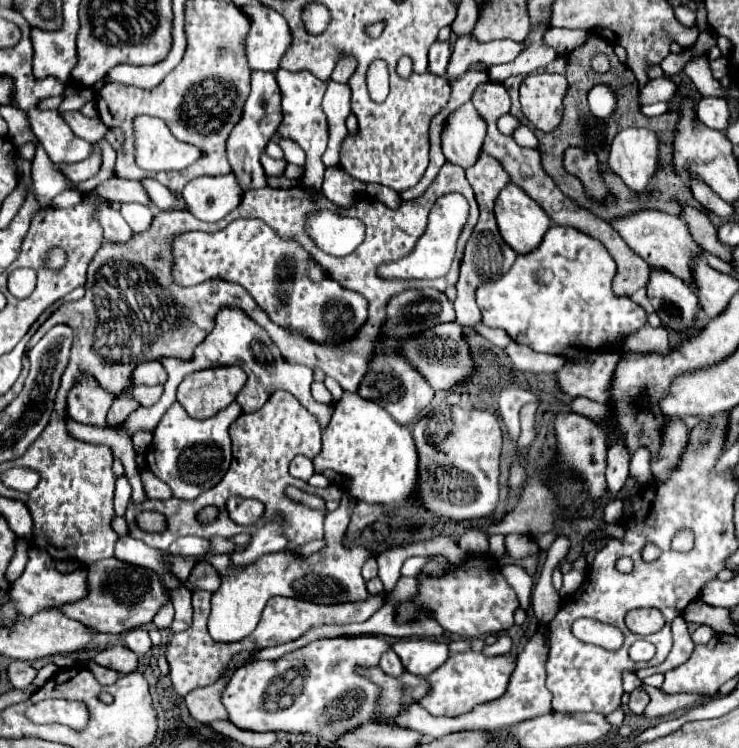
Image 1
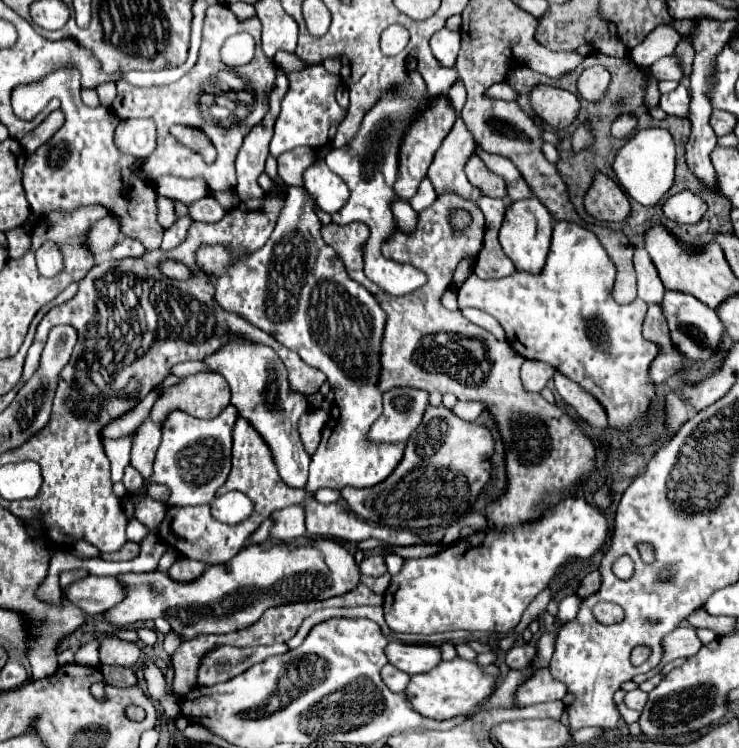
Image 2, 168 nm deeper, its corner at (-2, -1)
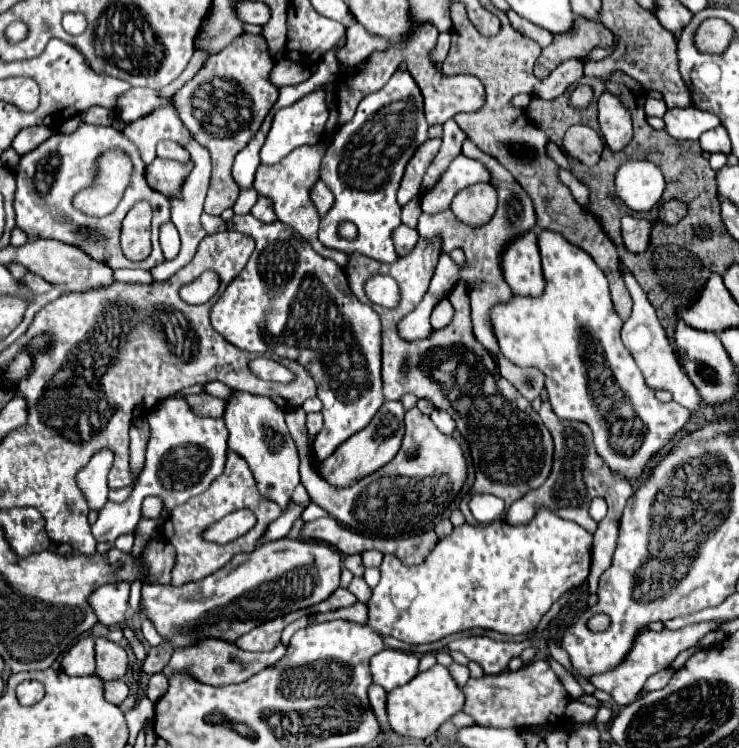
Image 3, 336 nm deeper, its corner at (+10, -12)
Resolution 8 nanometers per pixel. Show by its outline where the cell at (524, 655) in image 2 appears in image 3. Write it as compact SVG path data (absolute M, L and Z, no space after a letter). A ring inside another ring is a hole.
M532 660L516 672L504 670L494 676L470 678L462 690L466 694L464 712L470 714L476 724L494 728L522 728L536 724L558 726L568 702L564 686L558 682L558 676L550 670L546 660Z

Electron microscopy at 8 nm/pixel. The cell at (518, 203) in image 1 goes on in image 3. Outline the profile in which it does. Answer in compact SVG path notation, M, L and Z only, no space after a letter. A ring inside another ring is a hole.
M534 230L512 238L500 258L504 280L514 294L540 296L544 292L544 276Z

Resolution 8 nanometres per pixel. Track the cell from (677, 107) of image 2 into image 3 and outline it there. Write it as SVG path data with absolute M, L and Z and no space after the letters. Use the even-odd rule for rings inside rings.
M686 106L686 108L668 108L666 114L664 114L664 130L666 130L672 138L676 138L676 140L698 140L702 132L712 130L712 128L716 128L718 124L720 124L720 120L718 120L714 114L710 114L710 112L700 112L698 108L690 108L690 106Z

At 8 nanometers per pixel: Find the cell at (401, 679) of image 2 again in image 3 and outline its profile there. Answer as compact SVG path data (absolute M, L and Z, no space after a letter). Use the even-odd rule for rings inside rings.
M372 684L368 688L368 696L370 696L370 704L372 704L372 710L376 712L376 718L382 720L386 716L386 690L378 684Z

